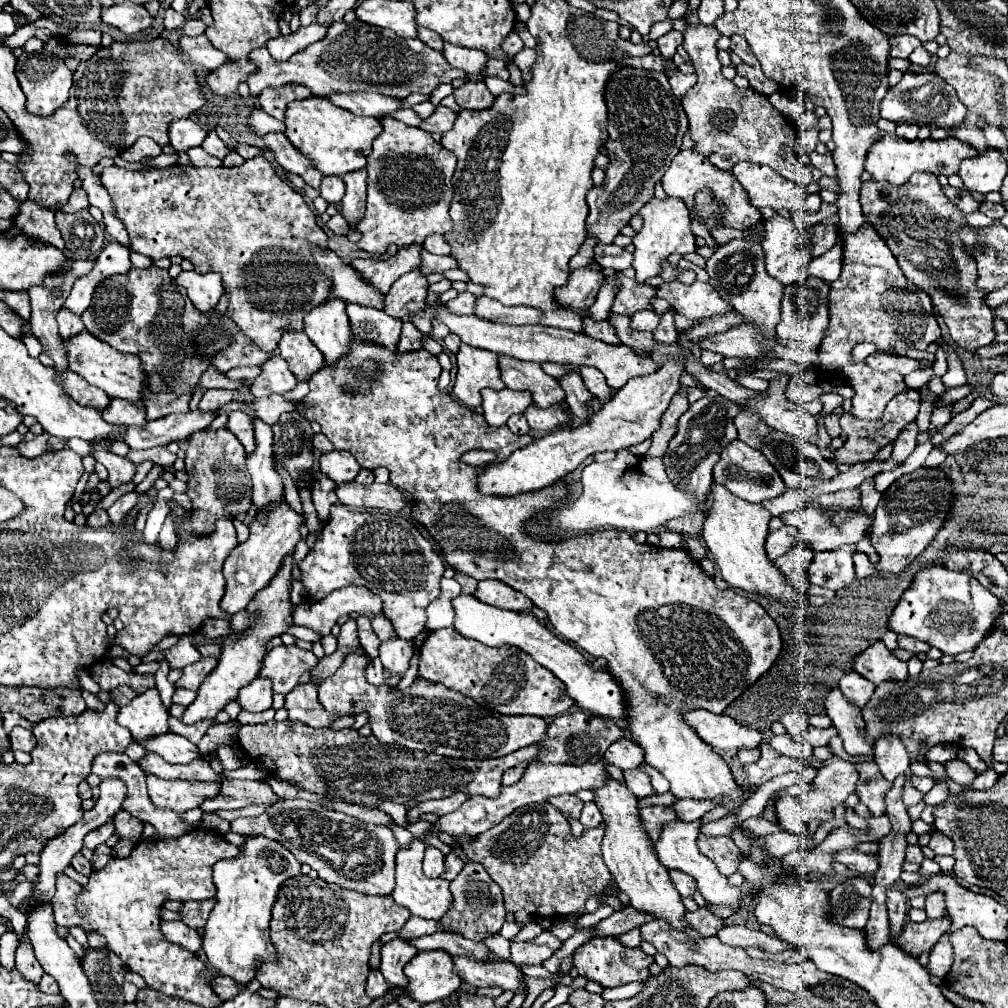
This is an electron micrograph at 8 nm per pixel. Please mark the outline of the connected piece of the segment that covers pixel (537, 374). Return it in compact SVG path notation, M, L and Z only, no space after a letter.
M500 356L500 372L508 388L532 392L534 406L538 408L548 408L564 402L564 390L560 388L560 384L552 376L544 374L540 364L536 362Z

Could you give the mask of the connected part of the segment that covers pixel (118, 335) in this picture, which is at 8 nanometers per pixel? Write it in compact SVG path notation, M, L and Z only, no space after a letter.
M132 268L126 274L118 274L118 276L110 276L104 282L100 282L96 286L92 304L84 310L84 314L80 316L86 330L94 336L98 336L100 340L112 344L116 350L120 352L130 352L130 354L140 354L140 360L144 364L144 372L148 374L148 386L144 388L144 406L146 406L146 416L148 420L160 420L168 414L178 414L178 412L188 412L188 402L190 402L190 394L194 384L198 384L200 374L208 368L210 362L200 360L194 352L194 334L196 330L200 330L208 320L206 314L196 310L190 302L190 298L186 296L184 288L180 288L176 284L176 280L168 274L166 268Z

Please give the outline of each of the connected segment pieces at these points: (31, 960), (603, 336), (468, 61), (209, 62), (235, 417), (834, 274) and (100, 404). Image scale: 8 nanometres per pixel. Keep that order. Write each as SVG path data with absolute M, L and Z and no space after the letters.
M28 926L24 928L24 934L20 938L18 950L16 950L16 968L22 972L22 976L34 984L40 982L44 970L40 968L40 962L36 960L32 952L32 944L28 944Z
M590 316L584 318L584 334L588 334L590 338L602 340L606 344L620 344L620 338L616 336L614 328L606 322L594 322Z
M446 42L444 44L444 56L446 56L450 66L464 70L466 76L484 76L486 60L488 60L488 56L484 56L484 52L454 46L454 44Z
M182 36L178 48L180 48L180 54L188 62L192 62L194 66L200 66L202 70L214 70L214 68L226 64L226 60L228 60L220 50L216 50L208 42L206 36L196 36L196 38Z
M242 410L228 412L226 426L242 442L242 446L246 448L246 454L250 454L254 450L254 432L252 432L250 416L246 412L242 412Z
M840 240L824 256L812 258L810 264L804 268L804 276L818 276L826 282L834 282L840 276L842 258L844 258L844 254L842 254L842 240Z
M72 370L62 372L60 382L62 382L64 390L82 406L90 406L90 408L96 408L102 412L110 404L110 398L104 390L88 384L82 376L76 376L76 372L72 372Z

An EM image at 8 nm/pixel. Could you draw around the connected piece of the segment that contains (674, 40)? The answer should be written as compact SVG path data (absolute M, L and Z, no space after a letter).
M670 30L668 34L658 38L658 48L664 58L672 58L676 54L676 48L682 44L682 34L676 30Z

